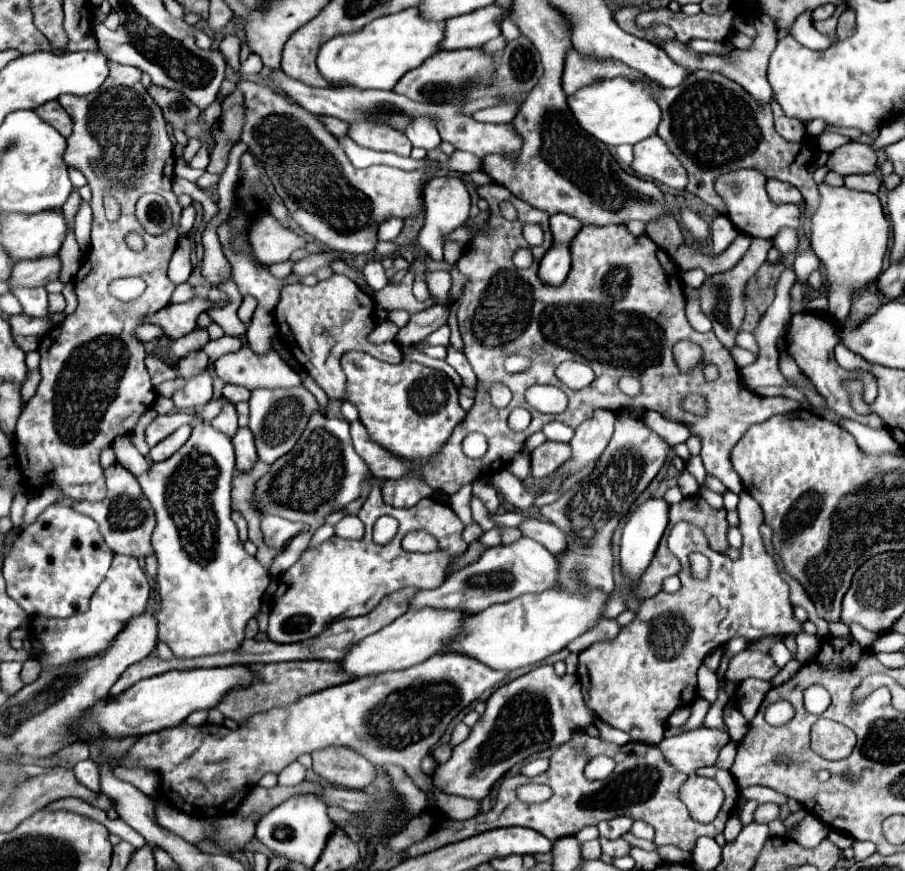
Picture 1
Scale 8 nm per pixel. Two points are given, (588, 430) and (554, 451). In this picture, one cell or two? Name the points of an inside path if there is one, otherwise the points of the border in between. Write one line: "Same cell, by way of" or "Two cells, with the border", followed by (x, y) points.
Two cells, with the border (553, 477), (554, 474), (556, 474), (557, 469), (561, 467), (561, 465), (564, 465), (571, 458), (572, 451), (569, 443)

